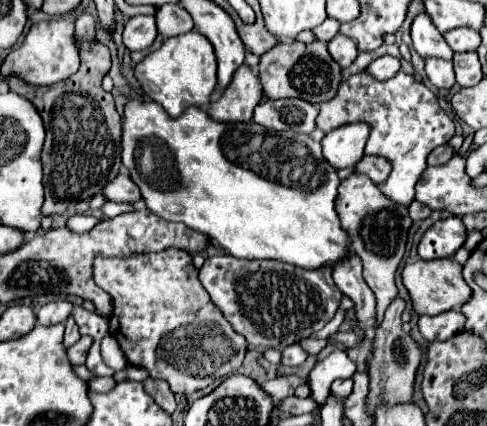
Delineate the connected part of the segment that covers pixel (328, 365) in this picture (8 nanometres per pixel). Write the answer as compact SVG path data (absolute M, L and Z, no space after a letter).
M335 350L325 360L317 362L309 372L309 386L313 398L319 404L325 404L327 390L337 378L351 378L355 374L355 362L347 356L345 350Z

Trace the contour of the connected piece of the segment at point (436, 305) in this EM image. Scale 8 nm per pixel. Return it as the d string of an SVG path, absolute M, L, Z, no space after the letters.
M445 258L445 260L419 260L413 264L405 264L401 276L403 276L403 284L409 290L411 302L413 302L413 310L421 316L421 314L441 314L447 310L459 310L469 298L471 298L471 288L467 286L467 282L461 276L461 264Z

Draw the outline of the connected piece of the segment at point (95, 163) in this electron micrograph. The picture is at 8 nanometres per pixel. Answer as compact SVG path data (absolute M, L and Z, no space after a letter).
M75 42L79 48L81 66L75 76L43 88L21 82L17 76L9 78L9 88L19 96L31 100L45 124L43 160L43 216L63 214L71 202L91 200L107 182L111 182L121 168L121 118L115 110L113 96L101 88L101 78L111 68L109 50L99 42Z

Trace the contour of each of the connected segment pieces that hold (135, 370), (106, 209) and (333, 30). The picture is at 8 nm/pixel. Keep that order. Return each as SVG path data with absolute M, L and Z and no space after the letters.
M133 366L129 370L121 370L115 374L115 380L121 382L121 380L137 380L137 382L143 382L145 378L149 378L149 372L145 368L139 368L139 366Z
M107 202L103 208L101 208L101 212L103 212L103 216L105 218L115 218L115 216L119 216L119 214L123 214L123 212L133 212L133 210L137 210L137 208L141 208L141 204L113 204L113 202Z
M327 18L323 24L319 24L319 26L313 28L313 34L315 34L317 40L321 40L321 42L329 42L329 40L339 32L339 26L341 26L339 22Z

